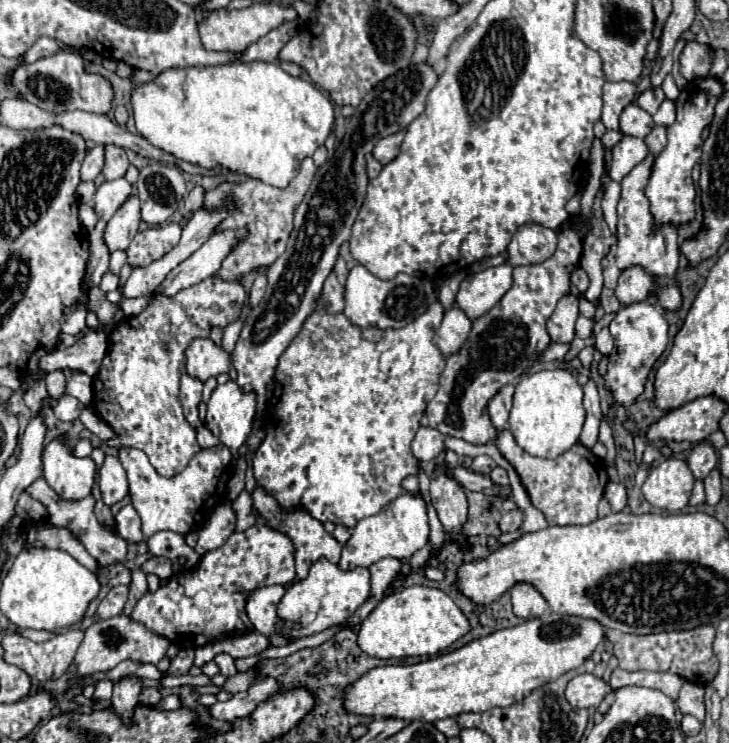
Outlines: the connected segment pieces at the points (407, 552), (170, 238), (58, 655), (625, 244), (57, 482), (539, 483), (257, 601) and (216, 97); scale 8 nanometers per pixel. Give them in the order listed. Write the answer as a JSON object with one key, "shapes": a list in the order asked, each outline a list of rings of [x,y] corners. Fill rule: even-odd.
{"shapes":[[[[404,493],[392,503],[388,503],[378,515],[362,519],[350,533],[348,543],[342,547],[342,557],[338,561],[338,567],[344,571],[356,569],[356,567],[370,567],[372,563],[384,559],[384,557],[396,557],[396,559],[410,559],[418,549],[422,549],[428,543],[428,517],[426,517],[426,503],[418,495]]],[[[166,223],[162,227],[150,227],[146,231],[140,231],[126,251],[128,263],[132,267],[144,267],[164,257],[164,253],[168,253],[168,249],[172,249],[180,241],[180,233],[182,229],[176,223]]],[[[66,629],[60,631],[54,639],[46,641],[46,643],[34,643],[26,637],[22,637],[20,633],[12,633],[12,635],[4,635],[2,639],[2,647],[4,647],[4,661],[18,665],[20,669],[24,669],[30,677],[38,679],[38,681],[46,681],[46,679],[58,679],[62,673],[66,673],[68,665],[72,663],[76,649],[80,645],[80,641],[84,639],[84,631],[82,629]]],[[[648,153],[648,157],[636,165],[624,179],[622,179],[622,197],[618,201],[618,249],[616,249],[616,265],[618,269],[624,269],[624,265],[640,265],[648,273],[658,277],[658,297],[660,297],[660,307],[664,309],[680,309],[682,297],[678,289],[678,235],[674,225],[662,225],[654,231],[654,217],[650,213],[650,201],[644,195],[644,189],[650,179],[654,155]]],[[[52,441],[46,445],[42,461],[44,479],[60,499],[80,501],[90,495],[96,471],[92,457],[78,459],[72,455],[70,447],[60,441]]],[[[502,429],[498,433],[496,447],[516,469],[522,483],[526,485],[526,491],[534,507],[546,515],[546,521],[550,525],[588,525],[598,519],[596,507],[598,501],[602,499],[604,487],[608,483],[608,475],[606,475],[604,461],[598,459],[590,449],[576,443],[572,449],[568,449],[568,453],[562,453],[556,459],[532,457],[522,447],[516,445],[508,429]]],[[[268,585],[264,589],[252,589],[252,593],[248,593],[246,613],[258,633],[266,637],[278,633],[276,605],[282,595],[284,595],[282,585]]],[[[238,61],[212,67],[166,69],[156,79],[152,77],[152,81],[144,71],[134,69],[130,81],[148,81],[134,85],[130,103],[138,133],[152,145],[176,155],[178,159],[208,169],[218,163],[232,173],[244,173],[278,189],[288,187],[288,183],[296,177],[302,159],[314,155],[314,151],[324,145],[334,125],[334,109],[330,99],[310,81],[288,75],[278,63]]]]}

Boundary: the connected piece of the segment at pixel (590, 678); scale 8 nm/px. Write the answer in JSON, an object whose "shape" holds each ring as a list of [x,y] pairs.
{"shape":[[[592,673],[574,677],[566,687],[566,699],[572,707],[598,707],[608,693],[612,687]]]}

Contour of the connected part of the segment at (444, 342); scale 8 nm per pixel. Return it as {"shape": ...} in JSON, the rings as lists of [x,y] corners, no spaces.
{"shape":[[[452,307],[450,311],[444,313],[442,325],[434,335],[434,343],[444,359],[448,359],[452,353],[460,349],[460,345],[464,345],[470,329],[472,329],[472,321],[466,317],[462,309]]]}

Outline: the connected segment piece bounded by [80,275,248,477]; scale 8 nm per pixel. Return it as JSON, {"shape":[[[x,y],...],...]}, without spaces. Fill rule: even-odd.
{"shape":[[[216,275],[204,279],[202,283],[196,283],[188,289],[180,289],[176,297],[160,297],[160,293],[154,293],[146,305],[146,309],[140,315],[134,317],[122,317],[114,327],[112,333],[108,333],[108,351],[102,359],[102,365],[92,381],[94,387],[94,413],[92,409],[84,409],[80,415],[80,421],[86,429],[90,429],[100,439],[108,439],[106,445],[110,447],[134,447],[148,455],[152,467],[164,475],[174,477],[178,475],[188,461],[200,451],[200,445],[196,441],[196,429],[186,421],[182,413],[182,405],[178,401],[178,389],[180,389],[180,377],[186,373],[184,369],[184,349],[196,339],[196,337],[208,337],[212,327],[224,329],[226,325],[238,321],[242,307],[246,303],[248,295],[240,281],[224,281]]]}

